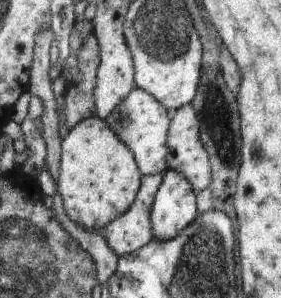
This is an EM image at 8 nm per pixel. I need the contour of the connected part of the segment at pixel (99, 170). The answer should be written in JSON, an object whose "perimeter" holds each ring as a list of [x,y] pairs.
{"perimeter":[[[97,115],[82,120],[80,124],[73,127],[61,141],[61,160],[57,179],[57,191],[62,196],[63,208],[69,219],[79,226],[96,231],[129,211],[129,207],[136,199],[136,191],[139,190],[142,179],[140,167],[134,158],[134,153],[130,153],[128,147],[109,128],[108,121]]]}

